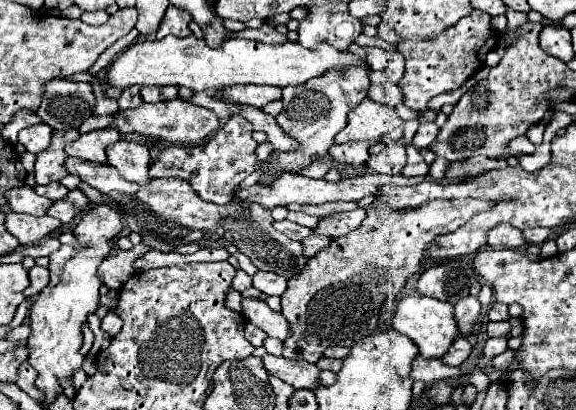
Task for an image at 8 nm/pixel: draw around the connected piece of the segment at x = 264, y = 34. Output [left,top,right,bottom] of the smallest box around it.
[231,24,287,44]

